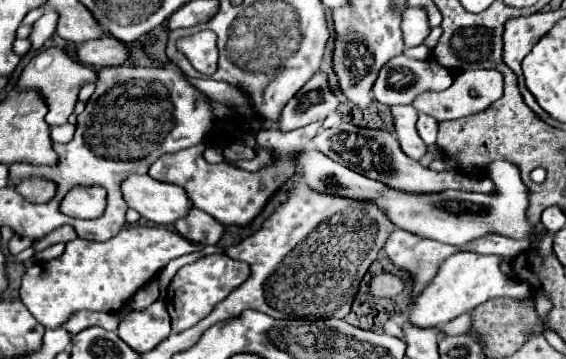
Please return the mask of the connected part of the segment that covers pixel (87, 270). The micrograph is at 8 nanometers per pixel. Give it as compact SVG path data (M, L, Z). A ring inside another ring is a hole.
M134 225L122 229L116 237L102 243L74 239L66 243L62 257L48 263L36 263L26 269L20 299L34 319L46 329L60 327L72 313L82 309L118 313L128 305L134 293L154 279L156 273L162 271L172 259L202 249L202 245L194 245L172 231L174 229L170 227L158 225Z

